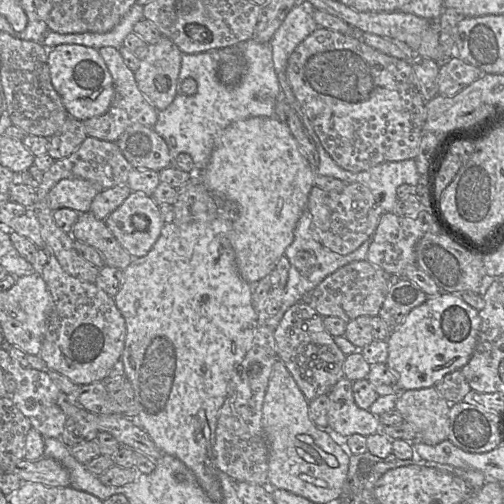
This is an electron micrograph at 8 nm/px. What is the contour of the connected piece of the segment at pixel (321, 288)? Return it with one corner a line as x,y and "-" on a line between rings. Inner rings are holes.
367,260
352,262
326,277
318,286
315,287
311,304
309,305
322,317
339,317
346,323
361,316
368,316
371,318
376,317
379,316
380,309
390,290
391,283
395,278
401,277
391,277
380,267
371,264

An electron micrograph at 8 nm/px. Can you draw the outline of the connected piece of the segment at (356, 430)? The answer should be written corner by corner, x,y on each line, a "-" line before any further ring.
343,377
329,391
328,426
341,437
349,437
353,434
363,436
372,435
381,430
382,424
379,418
369,410
361,409
354,401
352,391
353,381

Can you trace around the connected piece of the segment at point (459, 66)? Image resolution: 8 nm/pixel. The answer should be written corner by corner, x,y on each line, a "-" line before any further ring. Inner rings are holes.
456,56
439,64
438,94
441,95
454,95
484,74
478,67

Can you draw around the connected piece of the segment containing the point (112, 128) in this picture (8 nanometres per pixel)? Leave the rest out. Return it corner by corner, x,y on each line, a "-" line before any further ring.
102,47
98,51
111,74
114,95
110,107
103,115
82,121
87,136
103,141
116,142
133,125
154,128
158,111
138,89
134,72
124,63
119,50
114,47

